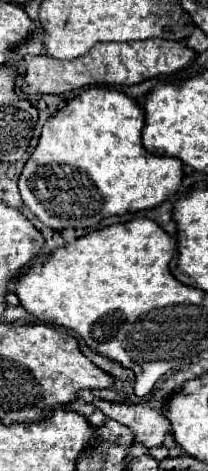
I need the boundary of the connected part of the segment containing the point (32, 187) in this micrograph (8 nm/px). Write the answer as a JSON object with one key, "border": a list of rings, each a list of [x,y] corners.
{"border":[[[107,88],[83,90],[45,122],[39,142],[19,176],[23,204],[53,230],[95,228],[103,218],[159,206],[179,188],[183,178],[183,162],[171,156],[149,154],[141,144],[141,130],[143,110],[127,94]]]}

